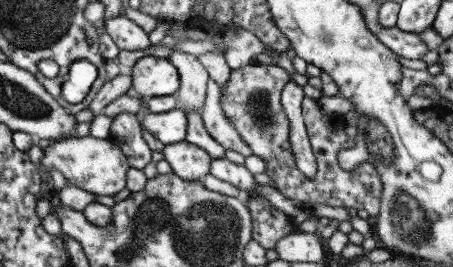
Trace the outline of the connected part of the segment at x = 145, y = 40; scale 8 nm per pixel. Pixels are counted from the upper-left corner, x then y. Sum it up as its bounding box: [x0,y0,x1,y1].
[104,16,151,52]

